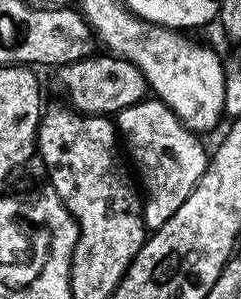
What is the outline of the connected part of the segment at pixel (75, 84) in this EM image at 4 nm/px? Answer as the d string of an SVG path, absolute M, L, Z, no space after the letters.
M94 53L85 59L68 63L65 67L60 68L59 75L61 75L61 87L65 90L66 97L69 98L68 106L72 110L80 111L83 115L113 117L117 112L141 102L147 95L147 84L141 70L131 61L112 53Z

